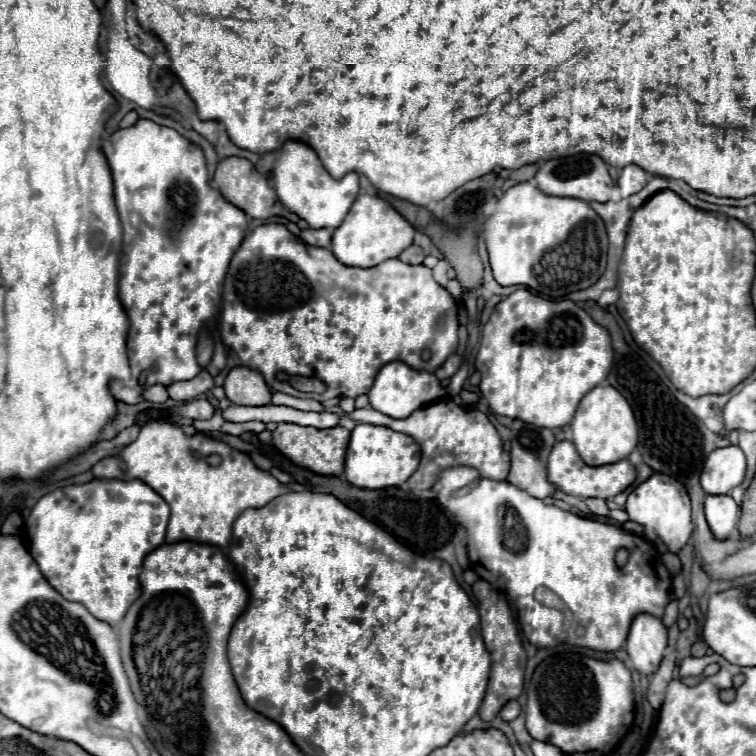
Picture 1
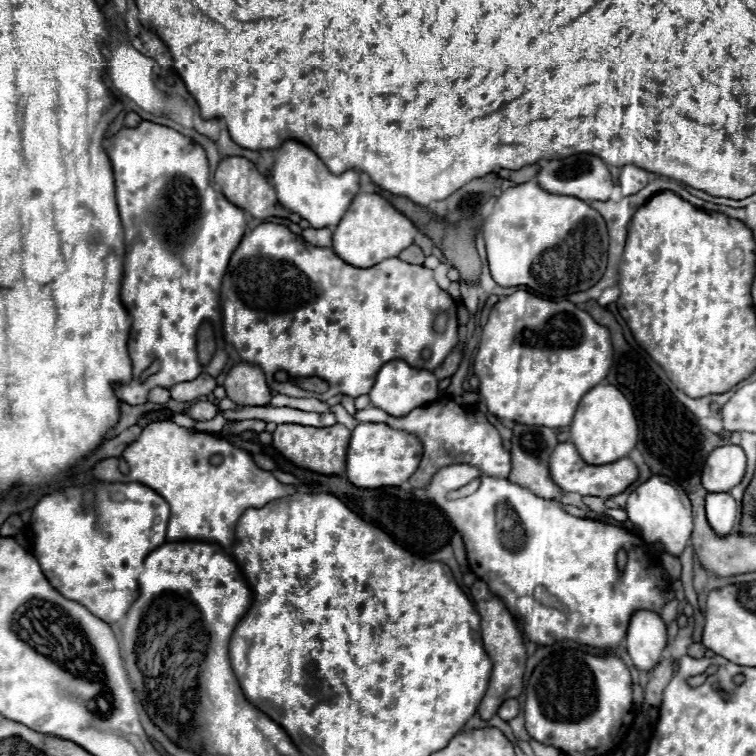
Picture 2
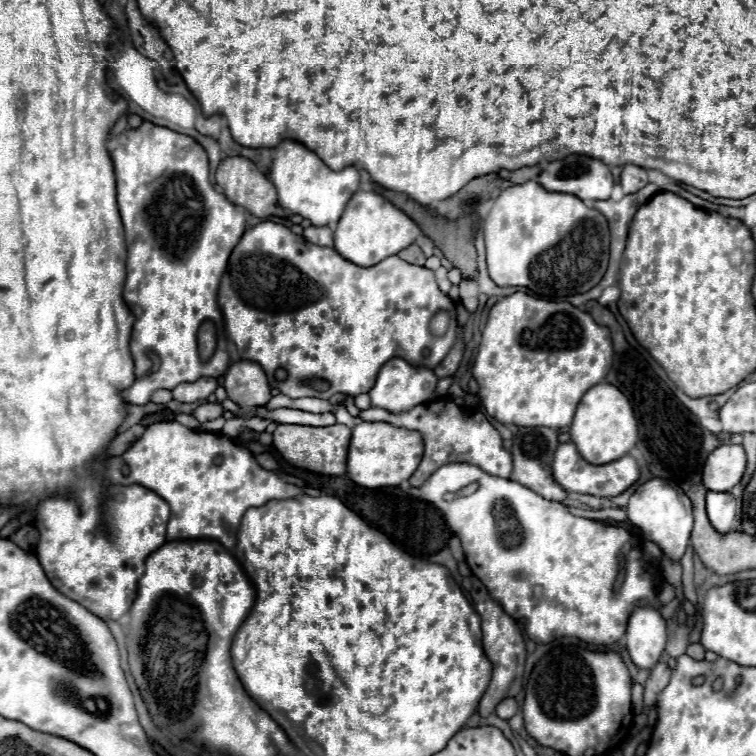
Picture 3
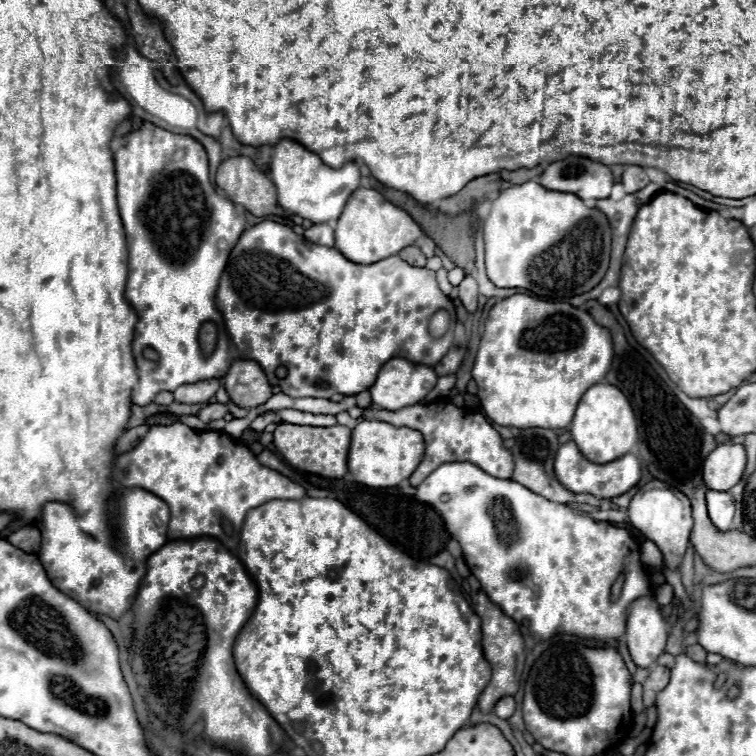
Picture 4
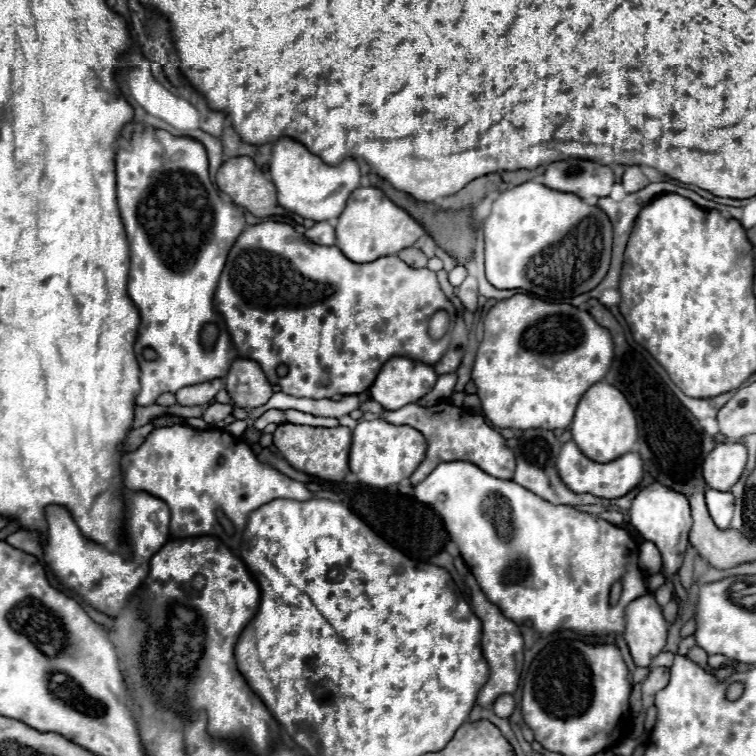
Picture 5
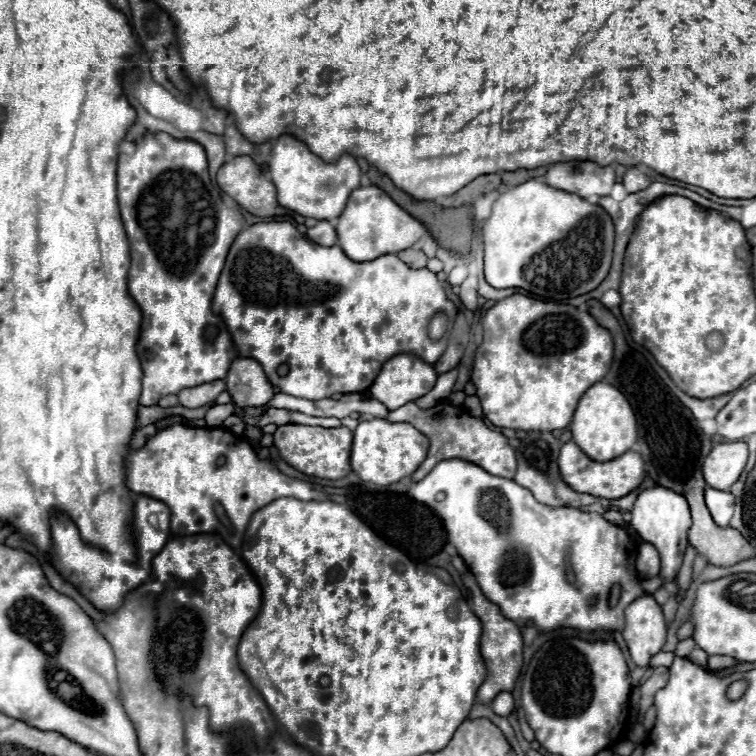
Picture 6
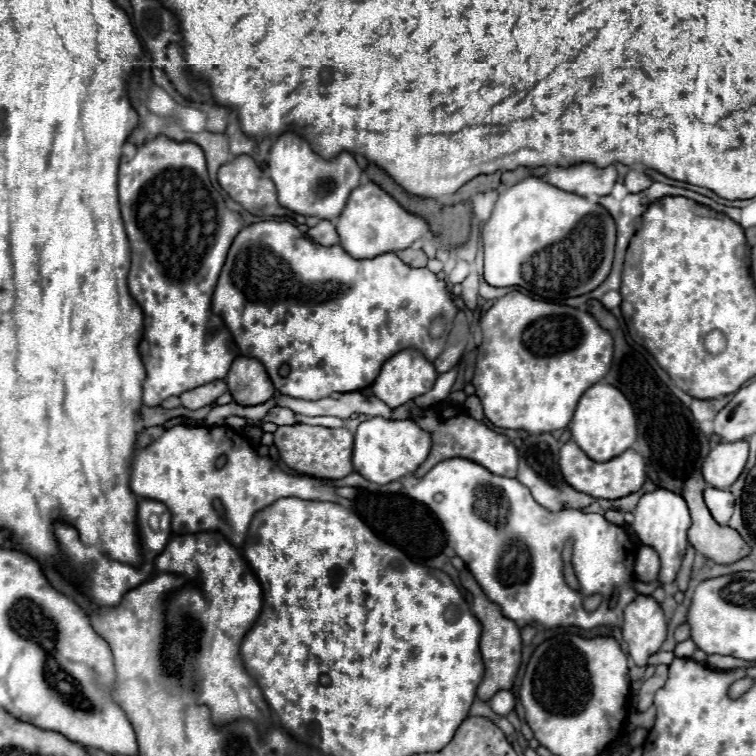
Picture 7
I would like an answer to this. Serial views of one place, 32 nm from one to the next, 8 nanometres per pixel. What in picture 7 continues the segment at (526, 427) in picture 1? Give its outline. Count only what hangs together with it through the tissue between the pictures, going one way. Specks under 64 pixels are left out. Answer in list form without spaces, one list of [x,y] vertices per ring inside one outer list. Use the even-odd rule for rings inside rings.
[[[534,434],[524,440],[524,446],[520,448],[522,452],[518,454],[518,476],[516,480],[520,484],[524,484],[526,488],[530,488],[532,496],[538,500],[538,504],[542,504],[544,508],[550,508],[552,512],[558,512],[562,508],[572,508],[572,510],[580,510],[584,506],[590,506],[592,502],[596,502],[592,496],[586,496],[582,492],[574,492],[574,488],[570,488],[564,480],[562,474],[558,470],[558,452],[560,452],[560,442],[550,434]]]

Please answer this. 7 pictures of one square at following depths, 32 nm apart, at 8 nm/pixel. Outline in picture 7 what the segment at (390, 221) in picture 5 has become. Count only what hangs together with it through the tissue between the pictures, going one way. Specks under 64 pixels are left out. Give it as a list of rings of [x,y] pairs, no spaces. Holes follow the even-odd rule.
[[[370,182],[370,184],[358,186],[356,190],[352,190],[346,202],[346,208],[338,216],[336,230],[340,236],[340,246],[352,258],[368,260],[368,258],[376,258],[386,252],[398,252],[398,250],[410,248],[430,228],[422,218],[408,214],[392,196],[388,196],[382,188]]]

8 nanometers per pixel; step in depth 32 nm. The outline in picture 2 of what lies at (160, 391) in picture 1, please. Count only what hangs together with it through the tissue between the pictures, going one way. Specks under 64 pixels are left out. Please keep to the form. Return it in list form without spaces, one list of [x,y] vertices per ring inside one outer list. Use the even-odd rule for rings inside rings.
[[[156,386],[156,388],[152,388],[152,390],[148,392],[148,402],[154,402],[154,404],[164,404],[164,402],[168,402],[168,400],[170,400],[170,392],[168,392],[166,388]]]

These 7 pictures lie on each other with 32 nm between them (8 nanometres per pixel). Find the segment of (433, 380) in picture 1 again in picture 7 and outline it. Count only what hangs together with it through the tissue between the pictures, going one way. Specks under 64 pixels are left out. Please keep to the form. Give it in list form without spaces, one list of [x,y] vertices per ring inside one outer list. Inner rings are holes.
[[[402,350],[382,366],[382,372],[372,384],[372,394],[390,408],[398,408],[432,390],[436,378],[434,364],[420,352]]]

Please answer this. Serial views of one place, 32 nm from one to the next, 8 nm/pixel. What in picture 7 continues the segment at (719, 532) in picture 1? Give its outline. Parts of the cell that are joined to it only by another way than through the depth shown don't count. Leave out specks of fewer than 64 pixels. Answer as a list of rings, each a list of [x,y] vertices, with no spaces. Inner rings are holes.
[[[706,488],[704,490],[704,500],[706,506],[710,508],[714,520],[720,526],[726,526],[728,520],[732,518],[732,510],[734,510],[734,496],[728,490],[718,490],[718,488]]]

